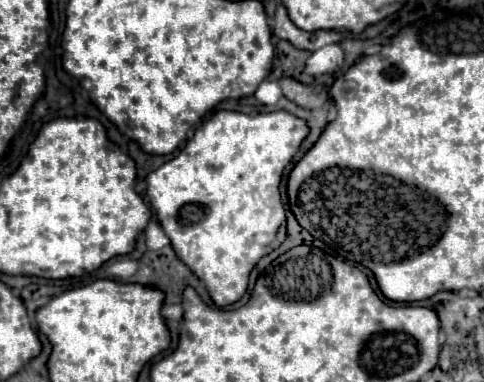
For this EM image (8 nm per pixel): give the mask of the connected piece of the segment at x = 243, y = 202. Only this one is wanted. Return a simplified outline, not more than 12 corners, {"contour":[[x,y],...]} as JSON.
{"contour":[[221,110],[147,176],[217,306],[287,238],[309,124]]}

